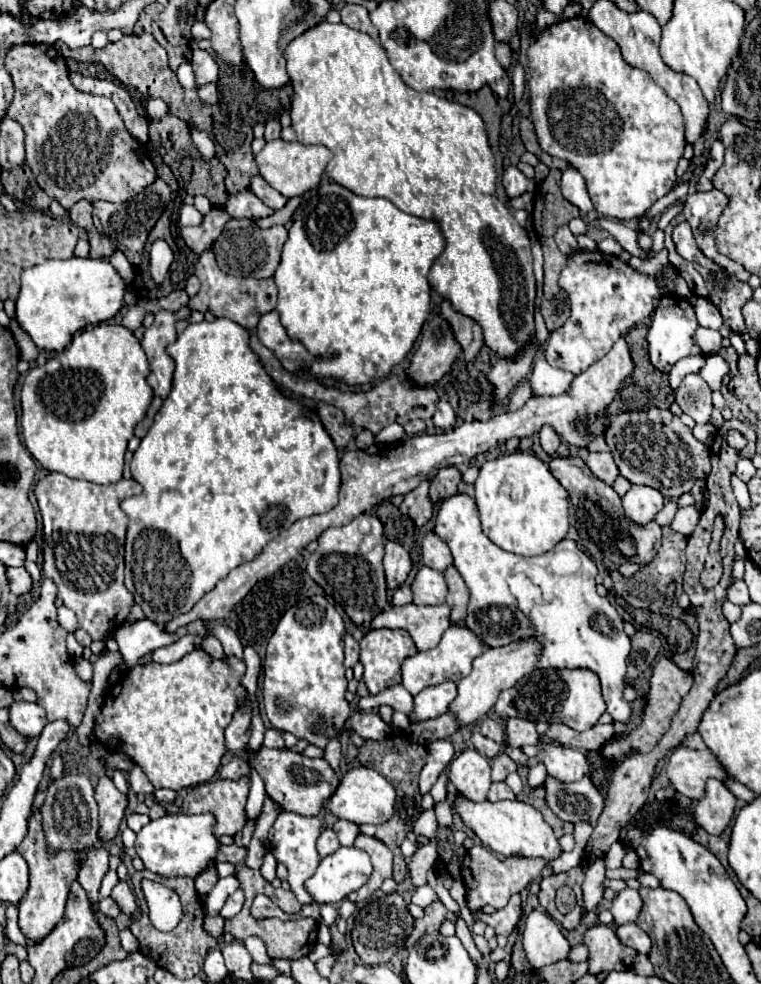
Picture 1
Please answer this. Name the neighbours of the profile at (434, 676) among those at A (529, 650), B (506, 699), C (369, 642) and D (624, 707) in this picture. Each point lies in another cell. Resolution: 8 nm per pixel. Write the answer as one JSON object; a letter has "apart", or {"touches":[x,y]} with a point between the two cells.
{"A":{"touches":[471,664]},"B":"apart","C":{"touches":[401,663]},"D":{"touches":[475,634]}}

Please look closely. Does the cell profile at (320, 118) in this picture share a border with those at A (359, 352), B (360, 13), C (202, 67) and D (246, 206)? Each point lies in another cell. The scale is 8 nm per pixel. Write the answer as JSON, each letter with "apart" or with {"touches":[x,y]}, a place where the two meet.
{"A":{"touches":[403,212]},"B":{"touches":[359,30]},"C":"apart","D":"apart"}

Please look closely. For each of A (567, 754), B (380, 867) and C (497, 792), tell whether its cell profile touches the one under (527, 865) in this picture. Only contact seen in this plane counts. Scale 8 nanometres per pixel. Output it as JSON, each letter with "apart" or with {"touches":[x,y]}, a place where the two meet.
{"A":"apart","B":"apart","C":"apart"}

